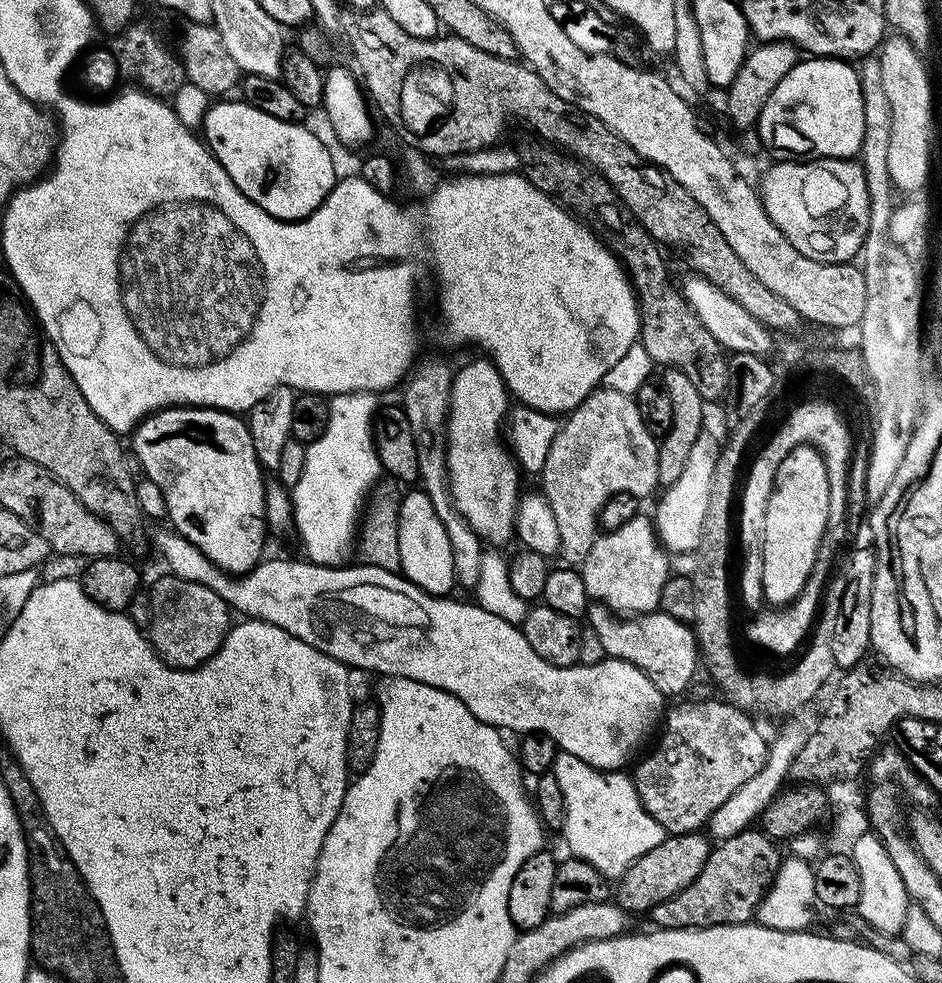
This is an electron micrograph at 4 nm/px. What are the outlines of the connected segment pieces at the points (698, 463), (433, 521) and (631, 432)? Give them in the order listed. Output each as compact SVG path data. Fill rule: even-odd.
M710 430L700 432L698 440L694 442L693 449L690 450L689 459L685 469L682 470L681 477L665 489L664 500L659 502L656 508L656 516L653 515L652 518L657 539L672 554L675 552L693 553L698 542L701 541L702 523L709 506L714 469L722 447L721 439L718 436L716 438L710 432Z
M408 490L403 493L397 518L397 538L399 571L404 577L432 596L449 595L456 584L454 554L450 550L450 538L442 526L442 518L438 518L434 502L430 502L423 490Z
M601 386L596 389L595 392L584 399L577 408L572 412L567 413L566 419L568 420L559 425L556 429L556 437L554 442L550 446L550 454L546 454L546 462L544 463L543 468L540 469L538 473L538 479L544 483L544 488L542 487L542 494L550 502L550 510L554 510L554 519L558 521L558 534L560 535L560 551L559 555L561 557L565 556L567 563L572 566L579 565L586 558L586 554L594 546L596 537L598 535L598 521L600 519L600 511L602 506L610 497L614 494L630 494L631 496L637 498L645 498L652 491L658 488L658 440L657 437L654 437L650 434L650 430L646 426L646 422L642 418L642 414L638 410L635 399L632 396L627 396L622 394L618 390L614 390L610 386Z

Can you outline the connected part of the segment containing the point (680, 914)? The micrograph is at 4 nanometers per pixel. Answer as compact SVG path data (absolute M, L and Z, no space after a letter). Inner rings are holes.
M754 828L719 841L698 878L674 898L652 908L653 925L659 929L694 929L749 923L780 868L782 853L776 848L779 847L771 837Z

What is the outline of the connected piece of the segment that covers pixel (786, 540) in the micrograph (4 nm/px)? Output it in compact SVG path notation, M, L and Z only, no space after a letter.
M800 444L776 471L774 486L766 502L766 526L762 542L760 583L762 596L772 606L787 606L798 596L802 586L814 570L814 562L821 545L830 509L830 483L827 481L826 462L811 444Z

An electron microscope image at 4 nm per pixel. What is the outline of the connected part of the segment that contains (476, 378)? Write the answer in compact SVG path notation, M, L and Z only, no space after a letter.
M487 358L472 360L455 369L448 407L446 466L448 489L462 518L475 530L481 541L503 546L516 530L516 507L520 505L521 469L500 441L510 416L510 393L502 374Z

